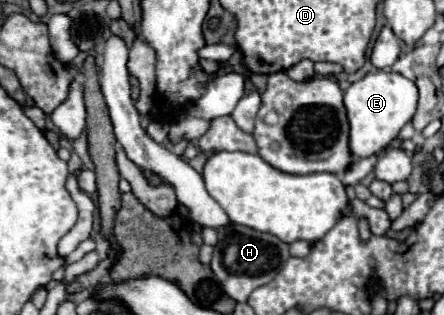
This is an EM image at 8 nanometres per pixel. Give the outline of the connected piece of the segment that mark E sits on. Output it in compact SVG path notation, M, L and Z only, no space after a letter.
M368 72L358 82L352 82L344 92L344 106L350 122L350 150L356 158L366 158L388 146L406 122L412 120L418 104L418 88L412 80L396 72Z

